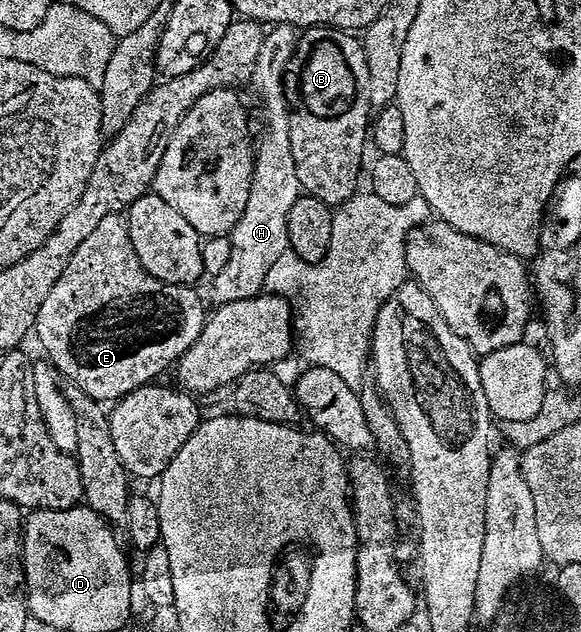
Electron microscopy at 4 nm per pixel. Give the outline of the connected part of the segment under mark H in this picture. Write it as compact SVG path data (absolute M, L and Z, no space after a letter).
M278 23L269 26L264 32L262 49L258 49L258 61L256 68L252 71L251 82L256 83L260 95L264 98L264 123L268 128L264 136L258 139L258 146L254 151L254 162L252 164L252 180L250 181L250 193L246 197L246 207L242 209L242 215L233 225L230 238L230 257L223 266L222 271L211 276L212 295L217 304L249 299L261 294L265 290L264 282L266 273L270 273L270 265L282 257L282 253L289 250L288 246L288 218L290 209L294 209L294 201L299 199L302 188L298 181L298 169L294 169L294 155L290 153L290 123L288 121L288 102L284 97L284 66L288 64L298 38L297 28L288 23Z

